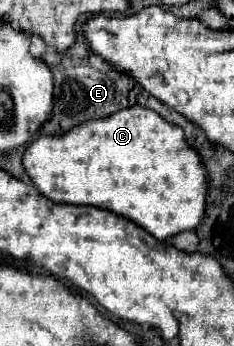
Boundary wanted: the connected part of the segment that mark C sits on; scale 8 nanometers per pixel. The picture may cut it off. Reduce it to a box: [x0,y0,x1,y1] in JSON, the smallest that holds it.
[23,105,209,241]

